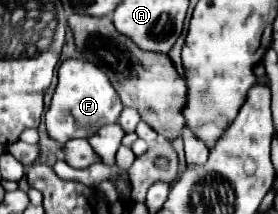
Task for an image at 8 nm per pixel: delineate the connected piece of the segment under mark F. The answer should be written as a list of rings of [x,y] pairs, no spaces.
[[[68,59],[58,69],[58,85],[54,89],[52,103],[44,119],[48,135],[64,145],[68,139],[74,137],[86,139],[88,135],[94,135],[102,125],[116,123],[120,111],[122,111],[120,97],[114,91],[108,77],[104,75],[104,71],[100,71],[100,67],[96,67],[90,61]]]

